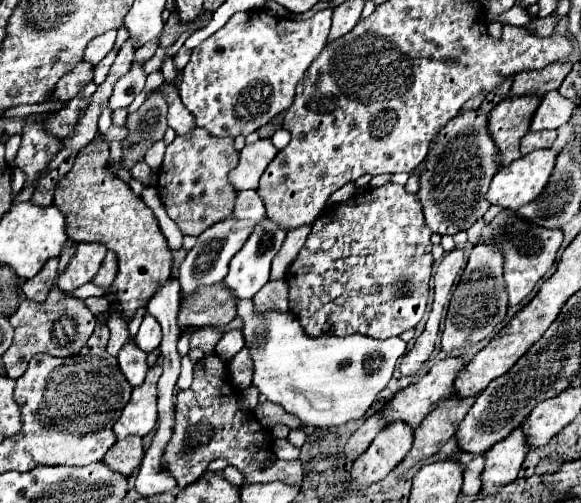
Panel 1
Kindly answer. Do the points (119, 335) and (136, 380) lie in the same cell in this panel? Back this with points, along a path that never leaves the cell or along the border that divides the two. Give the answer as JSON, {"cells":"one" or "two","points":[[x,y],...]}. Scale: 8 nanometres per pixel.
{"cells":"two","points":[[117,358],[118,352],[120,352],[122,346],[124,346],[124,344],[127,344],[130,341],[131,334]]}

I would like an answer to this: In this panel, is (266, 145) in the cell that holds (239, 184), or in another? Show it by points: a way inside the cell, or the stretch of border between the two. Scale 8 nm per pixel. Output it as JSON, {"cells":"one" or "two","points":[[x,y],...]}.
{"cells":"one","points":[[253,165]]}

